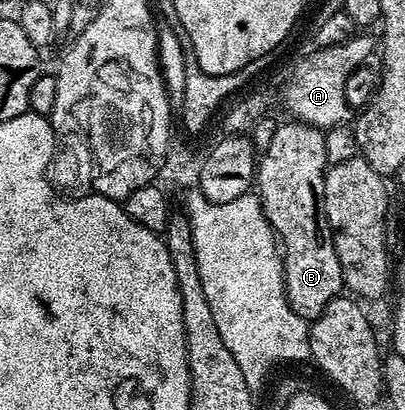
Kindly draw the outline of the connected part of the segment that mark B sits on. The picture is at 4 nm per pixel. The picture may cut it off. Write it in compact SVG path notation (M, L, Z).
M298 121L286 122L280 122L276 126L269 149L265 149L258 156L257 198L281 248L283 288L289 305L293 313L308 321L314 321L325 309L325 305L329 305L329 301L340 298L344 290L341 261L337 261L337 249L331 240L331 230L323 208L325 176L329 164L325 157L325 137L320 128L310 127L308 123Z

